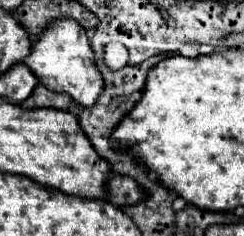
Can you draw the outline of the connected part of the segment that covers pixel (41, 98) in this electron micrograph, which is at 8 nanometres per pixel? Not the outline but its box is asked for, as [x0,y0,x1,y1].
[28,84,72,110]

